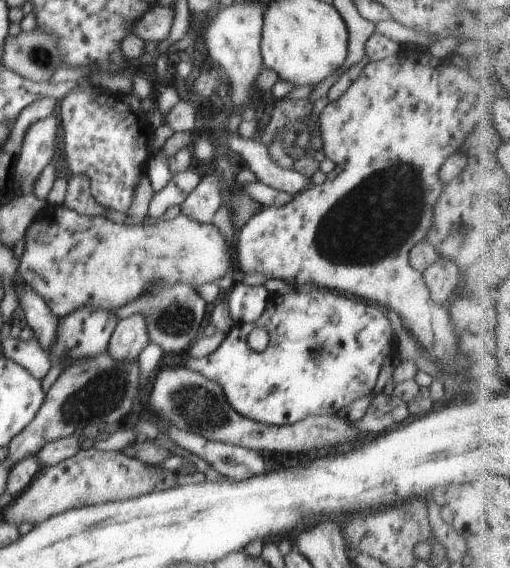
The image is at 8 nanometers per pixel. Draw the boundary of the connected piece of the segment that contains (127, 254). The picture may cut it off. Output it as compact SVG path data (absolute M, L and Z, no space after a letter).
M61 205L55 214L39 213L30 222L25 232L24 253L20 259L20 278L42 296L48 308L58 318L86 307L94 310L115 311L150 288L171 287L174 284L202 286L207 282L218 282L232 269L233 247L226 242L220 230L212 223L200 224L180 214L172 220L147 220L140 224L118 224L104 216L89 217Z

